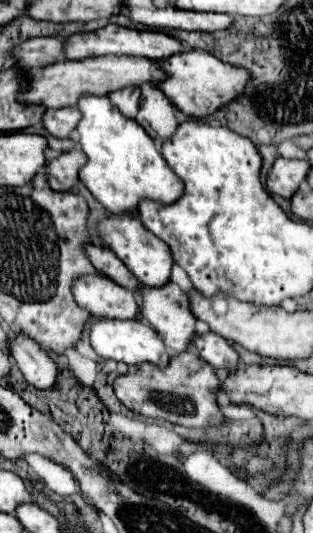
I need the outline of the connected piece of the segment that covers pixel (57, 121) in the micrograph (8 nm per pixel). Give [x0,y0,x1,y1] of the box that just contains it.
[43,108,81,138]

